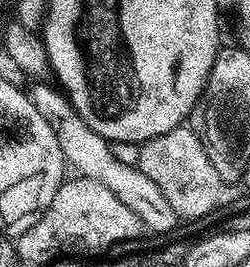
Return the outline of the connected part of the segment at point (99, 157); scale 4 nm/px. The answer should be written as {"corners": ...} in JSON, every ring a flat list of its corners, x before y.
{"corners":[[35,81,32,87,26,88,26,93,33,101,33,109,49,121,49,129,53,129,53,137,57,137,57,145,61,145,63,162,68,168,76,167,78,174,84,179,101,181,105,189,110,189,117,198,121,200,121,205,133,209,137,217,141,217,144,228,155,235,169,233,174,227,181,223,180,217,169,205,169,200,165,198,165,193,157,189,157,184,145,177,141,169,136,165,125,165,117,161,110,152,111,144,103,139,95,131,90,131,83,120,71,110,71,104,67,102,62,90,58,86,43,83,47,81]]}

